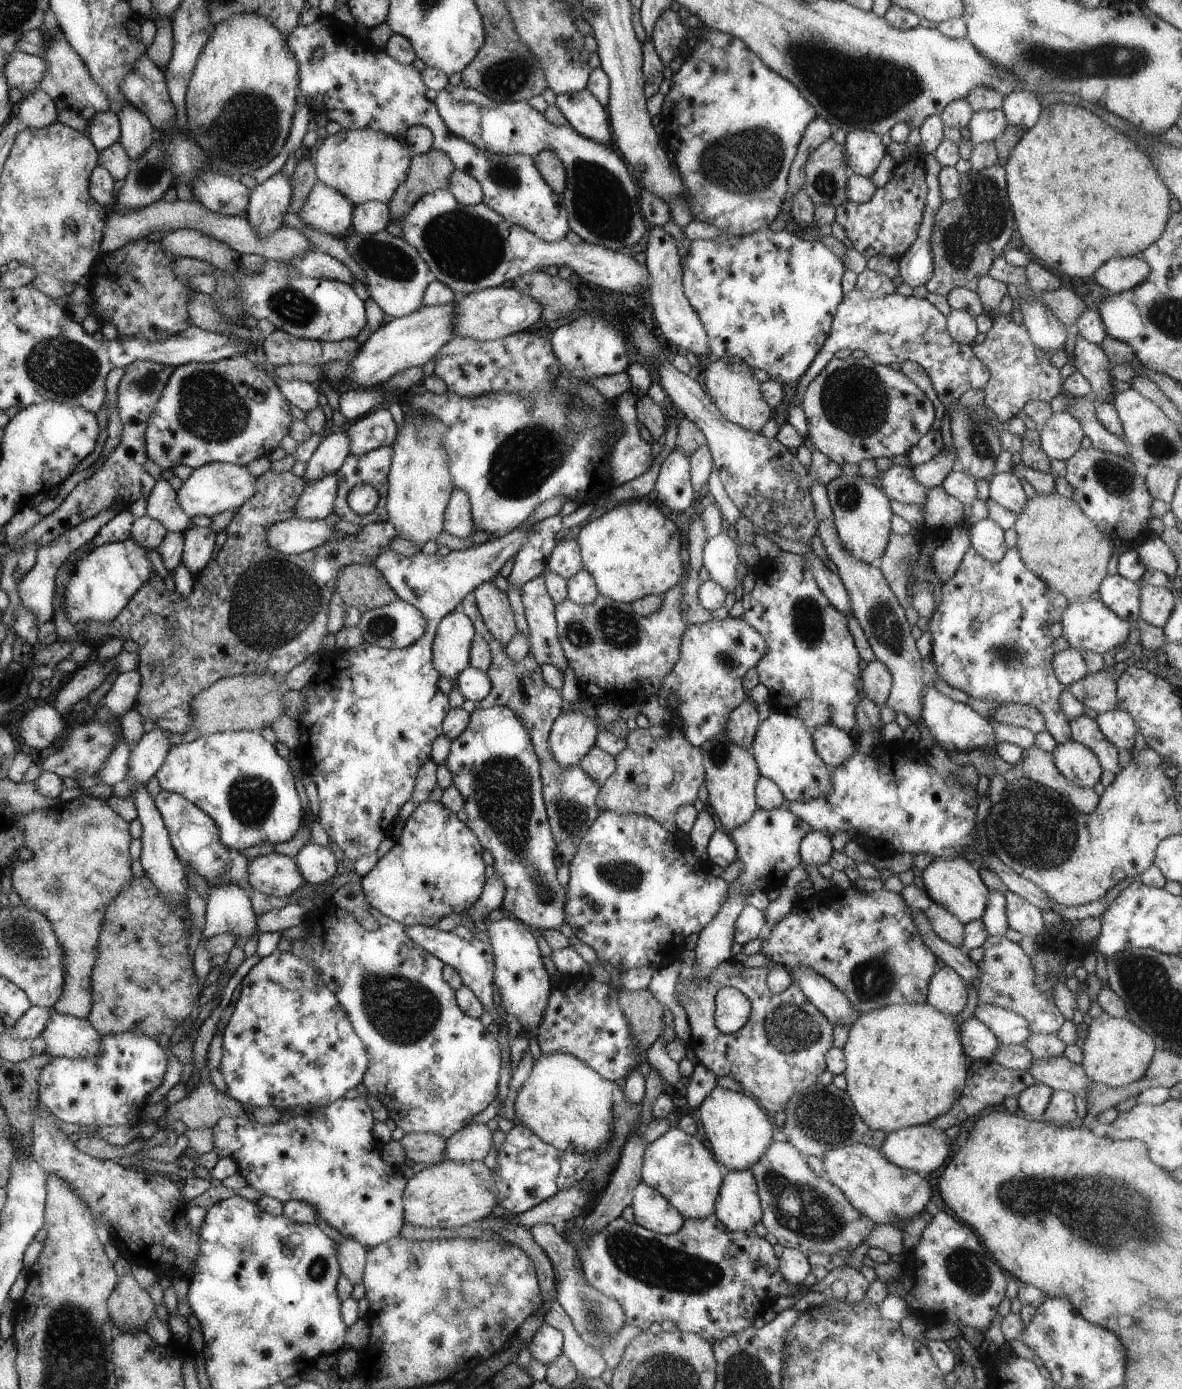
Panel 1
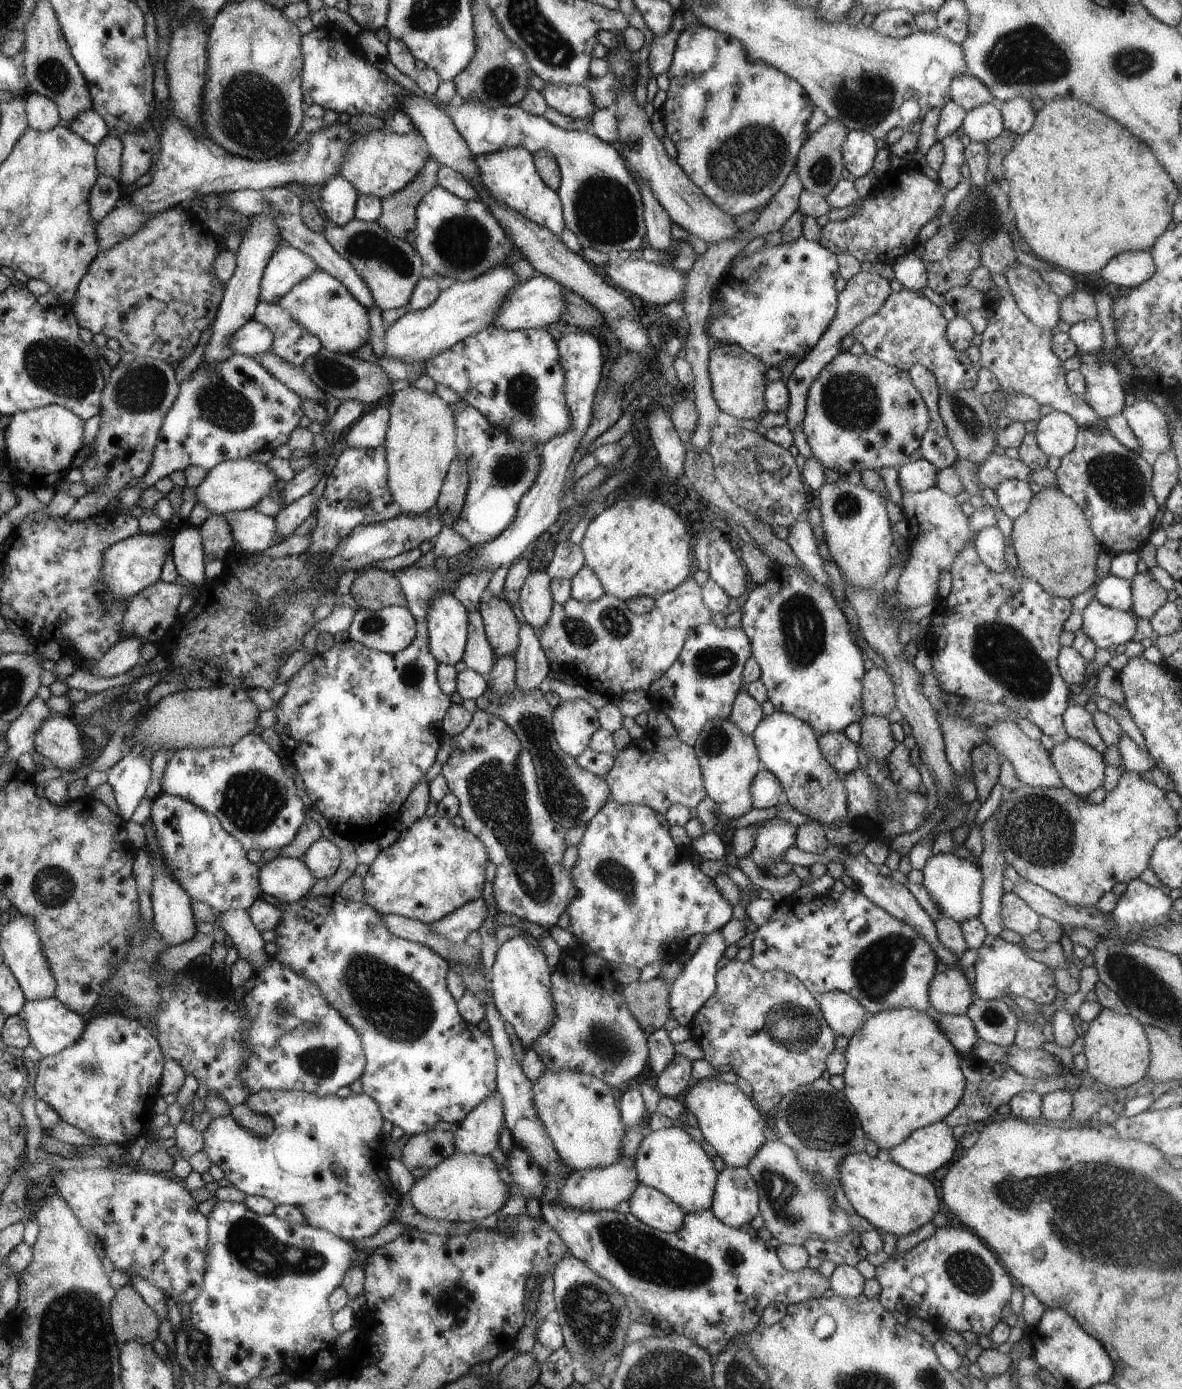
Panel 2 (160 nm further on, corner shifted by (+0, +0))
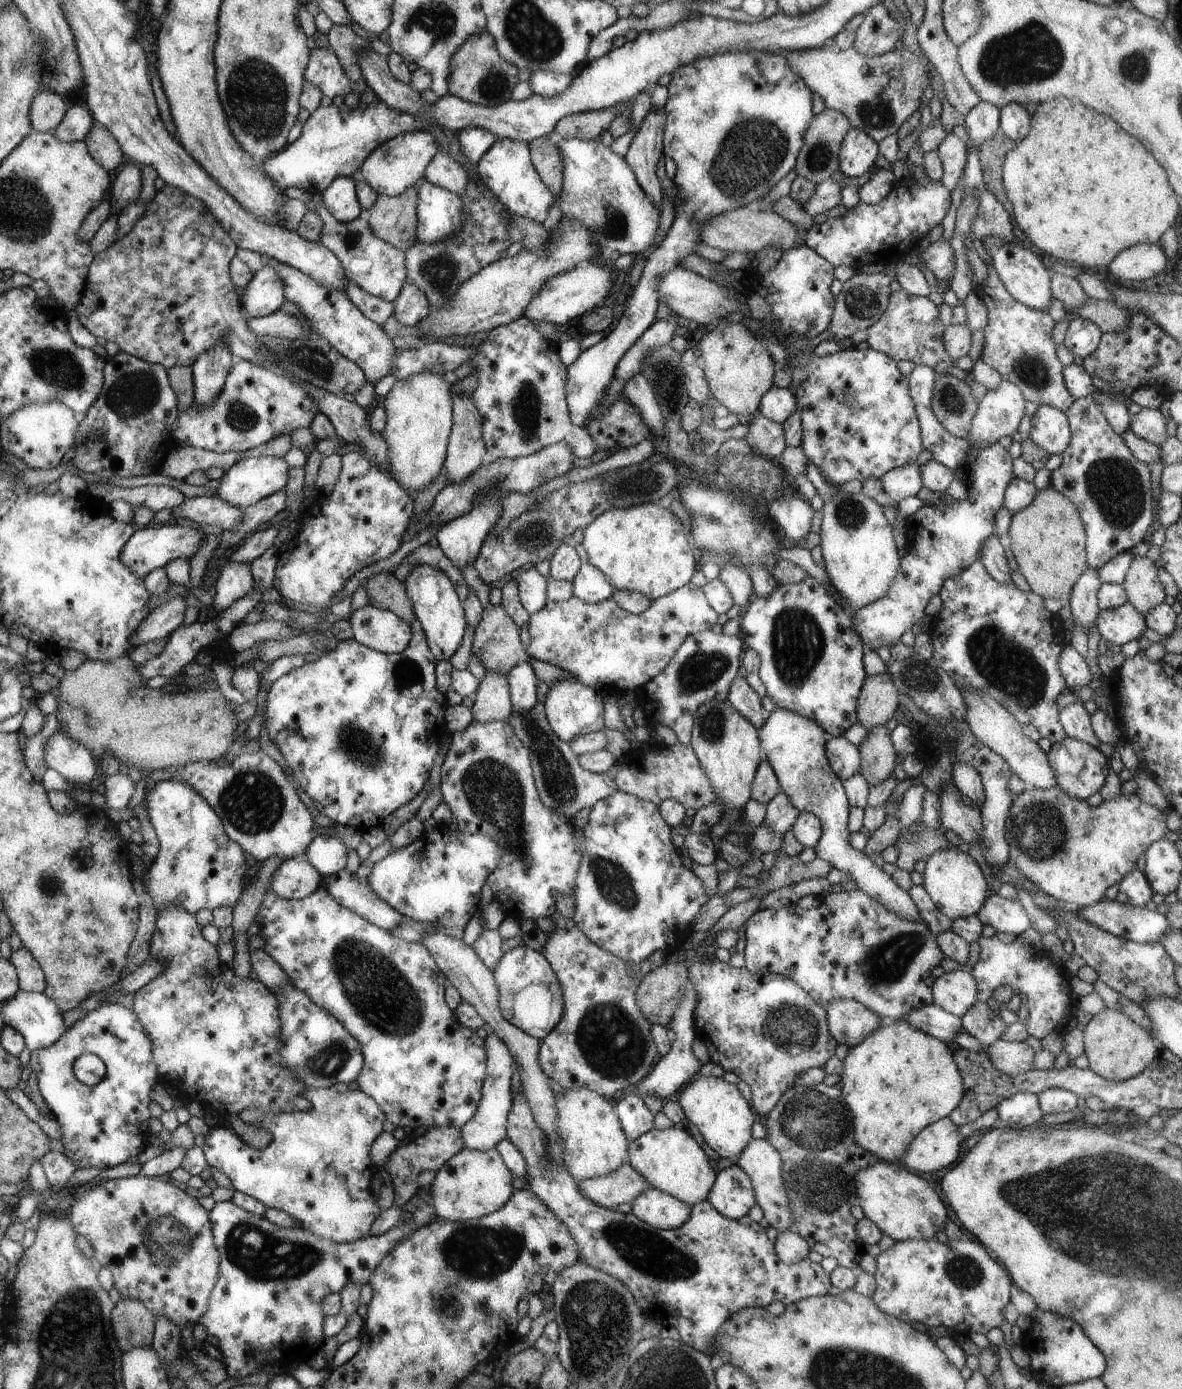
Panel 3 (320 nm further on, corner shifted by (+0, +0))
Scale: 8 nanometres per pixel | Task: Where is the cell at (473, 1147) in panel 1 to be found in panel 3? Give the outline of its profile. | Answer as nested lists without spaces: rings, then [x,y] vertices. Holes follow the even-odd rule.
[[[489,1031],[487,1038],[487,1078],[482,1088],[482,1100],[475,1116],[462,1126],[463,1141],[469,1149],[489,1149],[507,1138],[507,1116],[513,1105],[513,1092],[510,1080],[514,1074],[514,1059],[506,1043],[494,1032]]]

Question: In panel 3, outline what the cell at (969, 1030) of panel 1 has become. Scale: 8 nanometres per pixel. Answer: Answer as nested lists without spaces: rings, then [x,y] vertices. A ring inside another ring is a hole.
[[[934,1003],[911,1010],[900,1020],[945,1043],[952,1042],[952,1046],[953,1038],[960,1031],[964,1031],[961,1018],[946,1012]]]

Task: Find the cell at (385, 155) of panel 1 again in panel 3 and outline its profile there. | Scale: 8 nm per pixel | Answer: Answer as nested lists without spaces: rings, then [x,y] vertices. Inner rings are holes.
[[[416,131],[386,141],[370,154],[357,176],[366,181],[379,195],[395,197],[417,186],[426,176],[426,168],[439,150],[439,139],[430,131]]]

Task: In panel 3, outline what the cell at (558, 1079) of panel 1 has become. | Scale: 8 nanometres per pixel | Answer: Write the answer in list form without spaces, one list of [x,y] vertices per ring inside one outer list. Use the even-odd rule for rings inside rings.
[[[587,1087],[566,1089],[564,1094],[555,1096],[559,1138],[563,1145],[563,1162],[566,1169],[576,1180],[603,1177],[618,1170],[626,1163],[630,1152],[626,1132],[620,1128],[618,1114],[614,1114],[614,1106]]]

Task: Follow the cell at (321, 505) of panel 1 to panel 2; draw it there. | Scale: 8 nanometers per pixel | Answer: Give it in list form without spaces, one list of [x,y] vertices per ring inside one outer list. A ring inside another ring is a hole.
[[[313,492],[306,493],[292,504],[284,506],[280,512],[273,518],[276,525],[277,536],[285,539],[293,534],[308,516],[314,514],[314,496]]]

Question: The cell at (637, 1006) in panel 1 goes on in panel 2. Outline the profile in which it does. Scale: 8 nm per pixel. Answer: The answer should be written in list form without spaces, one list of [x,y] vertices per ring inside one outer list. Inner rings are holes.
[[[660,975],[649,981],[633,981],[624,987],[631,1013],[648,1034],[662,1029],[671,1018],[669,986]]]

